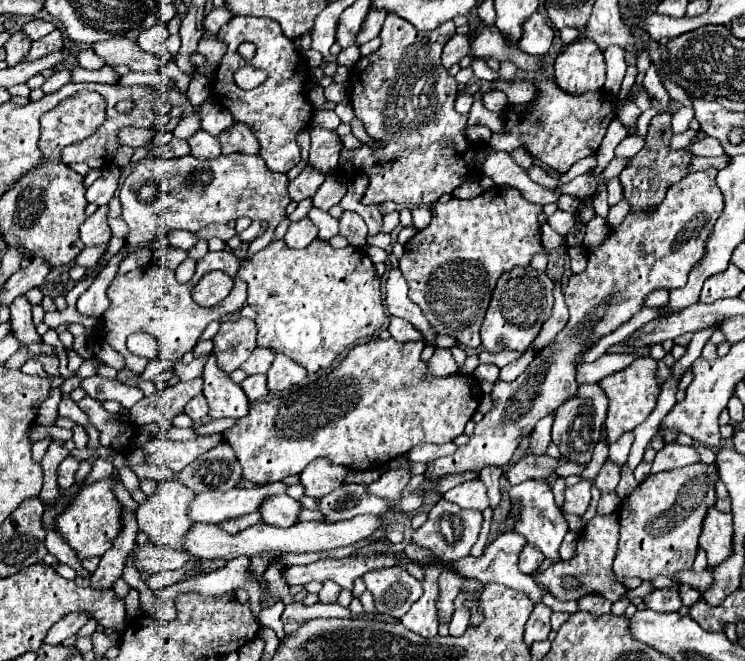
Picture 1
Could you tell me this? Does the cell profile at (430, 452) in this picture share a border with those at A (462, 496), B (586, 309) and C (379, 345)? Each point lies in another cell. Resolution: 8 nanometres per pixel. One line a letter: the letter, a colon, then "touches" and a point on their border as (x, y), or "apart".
A: apart
B: touches (443, 457)
C: touches (428, 443)

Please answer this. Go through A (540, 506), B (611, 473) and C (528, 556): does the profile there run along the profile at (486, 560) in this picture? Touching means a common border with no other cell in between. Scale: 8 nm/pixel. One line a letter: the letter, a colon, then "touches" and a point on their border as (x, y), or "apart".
A: touches (520, 534)
B: apart
C: touches (518, 561)

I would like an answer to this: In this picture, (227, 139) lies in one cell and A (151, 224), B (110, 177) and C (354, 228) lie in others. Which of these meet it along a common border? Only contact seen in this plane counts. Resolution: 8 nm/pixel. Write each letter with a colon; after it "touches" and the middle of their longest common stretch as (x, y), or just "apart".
A: touches (239, 153)
B: apart
C: apart

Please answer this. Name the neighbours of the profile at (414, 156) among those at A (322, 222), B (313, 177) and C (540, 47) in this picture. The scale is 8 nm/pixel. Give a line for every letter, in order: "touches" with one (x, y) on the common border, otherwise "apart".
A: apart
B: apart
C: apart

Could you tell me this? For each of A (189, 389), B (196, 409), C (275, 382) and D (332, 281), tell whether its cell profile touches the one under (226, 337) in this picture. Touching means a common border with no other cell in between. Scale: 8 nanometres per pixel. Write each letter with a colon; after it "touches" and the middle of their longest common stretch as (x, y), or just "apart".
A: apart
B: apart
C: apart
D: touches (256, 332)

